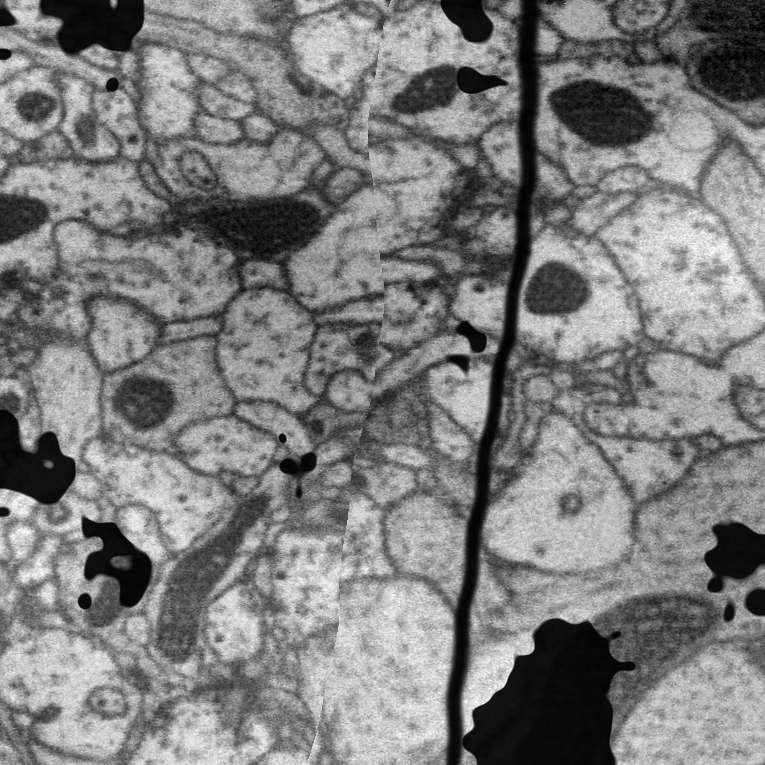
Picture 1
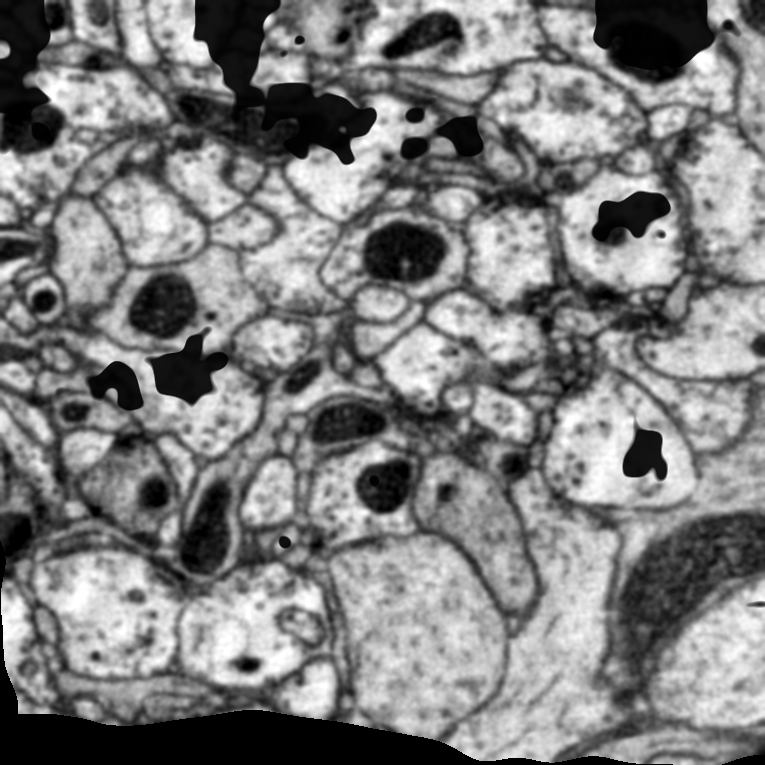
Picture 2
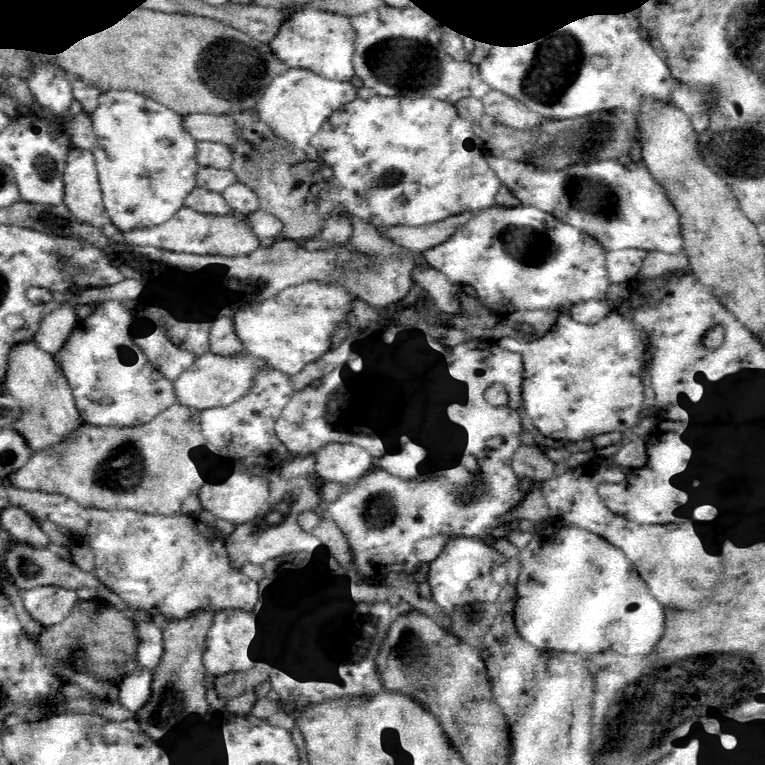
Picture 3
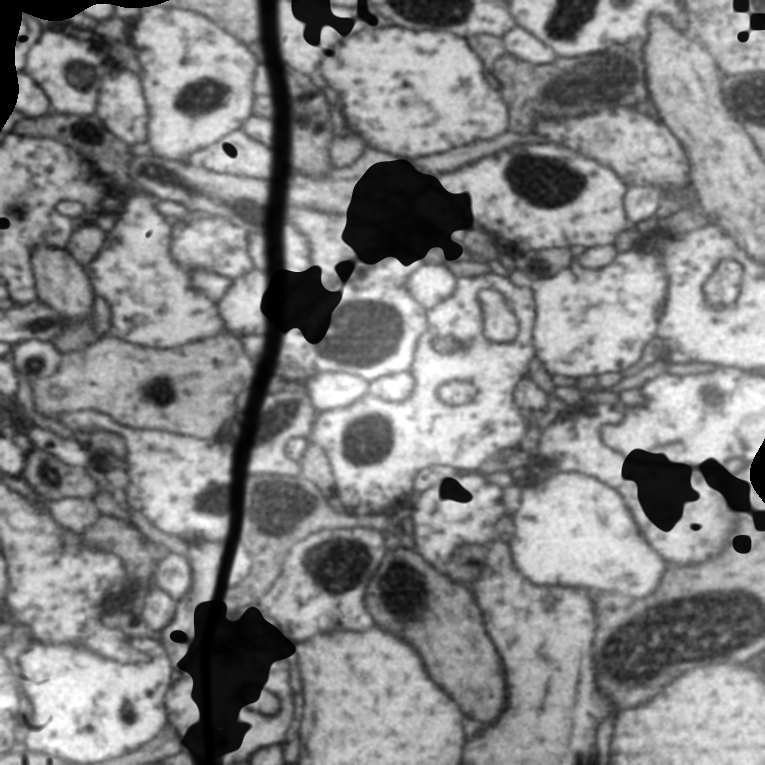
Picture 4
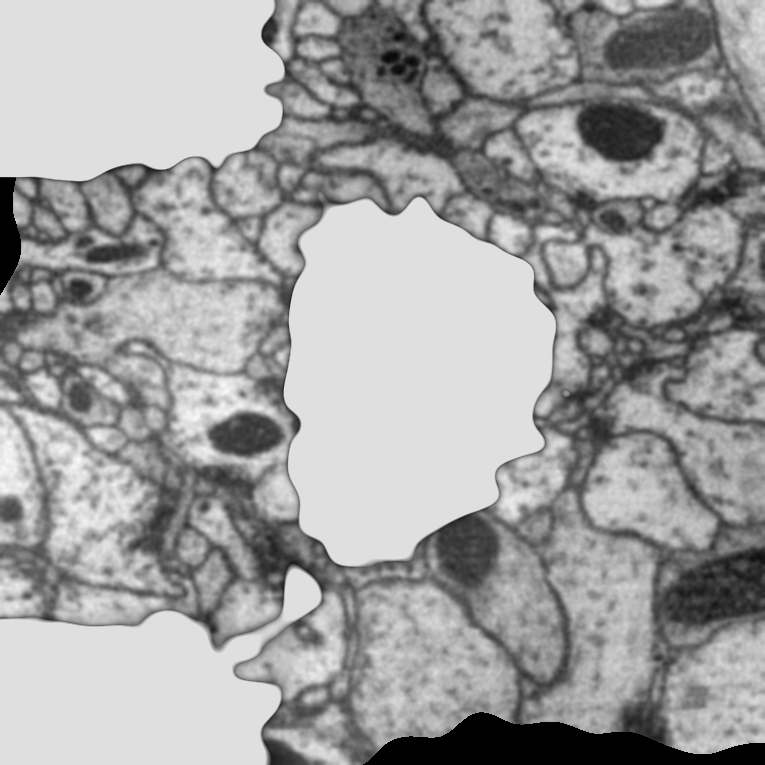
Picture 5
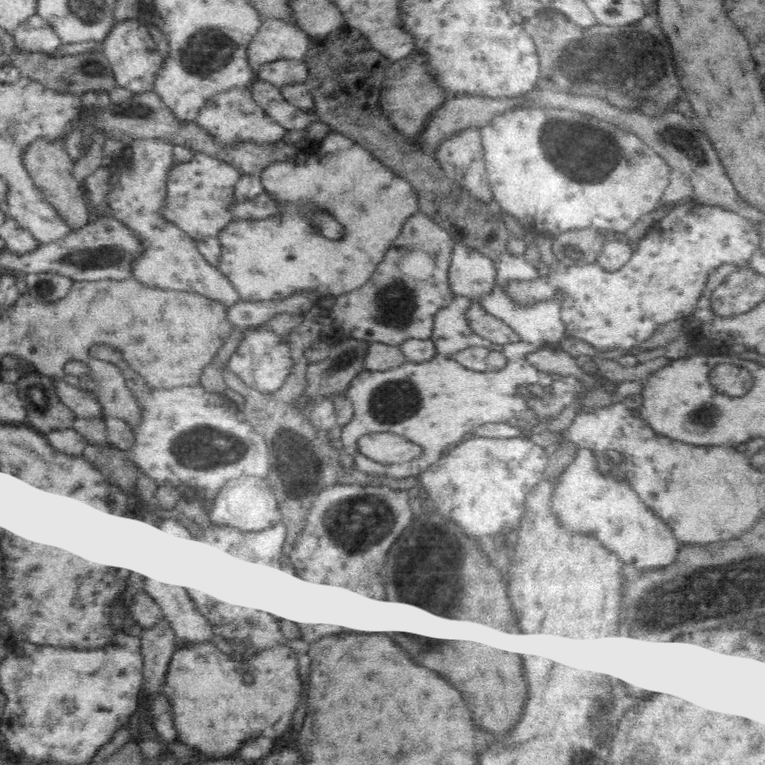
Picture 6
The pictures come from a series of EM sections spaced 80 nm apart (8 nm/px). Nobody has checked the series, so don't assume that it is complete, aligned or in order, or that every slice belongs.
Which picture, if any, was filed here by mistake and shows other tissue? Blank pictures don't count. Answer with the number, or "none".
none

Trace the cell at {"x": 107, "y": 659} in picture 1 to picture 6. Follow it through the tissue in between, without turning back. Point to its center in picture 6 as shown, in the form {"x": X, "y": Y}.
{"x": 63, "y": 705}

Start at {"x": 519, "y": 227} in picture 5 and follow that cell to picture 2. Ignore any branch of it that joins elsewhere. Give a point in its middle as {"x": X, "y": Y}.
{"x": 457, "y": 203}

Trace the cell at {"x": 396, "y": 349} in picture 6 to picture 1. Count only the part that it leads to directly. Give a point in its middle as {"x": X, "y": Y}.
{"x": 348, "y": 391}

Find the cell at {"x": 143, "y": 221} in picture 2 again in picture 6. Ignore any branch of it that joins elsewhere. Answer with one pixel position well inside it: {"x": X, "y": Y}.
{"x": 172, "y": 262}

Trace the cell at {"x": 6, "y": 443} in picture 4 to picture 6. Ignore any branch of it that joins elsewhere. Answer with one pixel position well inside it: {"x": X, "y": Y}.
{"x": 3, "y": 398}

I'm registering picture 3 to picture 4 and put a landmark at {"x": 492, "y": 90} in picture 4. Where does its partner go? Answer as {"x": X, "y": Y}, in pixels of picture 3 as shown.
{"x": 478, "y": 157}

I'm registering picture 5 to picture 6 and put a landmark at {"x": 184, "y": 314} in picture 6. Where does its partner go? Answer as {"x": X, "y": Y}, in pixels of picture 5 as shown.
{"x": 225, "y": 301}

